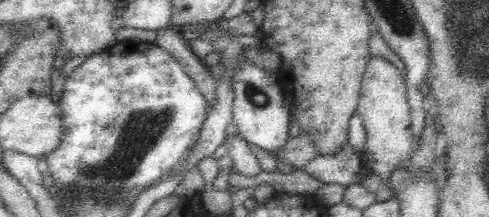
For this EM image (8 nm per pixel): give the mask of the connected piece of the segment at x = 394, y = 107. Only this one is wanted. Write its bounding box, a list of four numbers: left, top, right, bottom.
[356,55,415,180]

